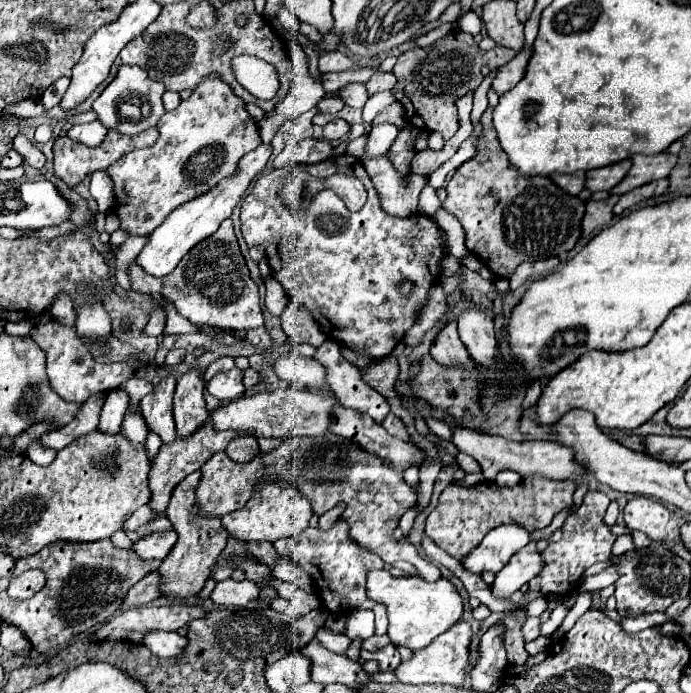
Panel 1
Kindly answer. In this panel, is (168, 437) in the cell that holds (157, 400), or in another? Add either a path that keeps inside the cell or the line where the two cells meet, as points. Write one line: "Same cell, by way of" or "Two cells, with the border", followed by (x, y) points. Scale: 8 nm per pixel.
Same cell, by way of (160, 422)

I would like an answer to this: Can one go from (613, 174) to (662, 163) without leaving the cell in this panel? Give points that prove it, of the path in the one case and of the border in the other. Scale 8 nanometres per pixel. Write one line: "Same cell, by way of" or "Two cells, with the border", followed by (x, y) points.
Two cells, with the border (610, 192), (628, 174), (632, 166), (631, 158)

